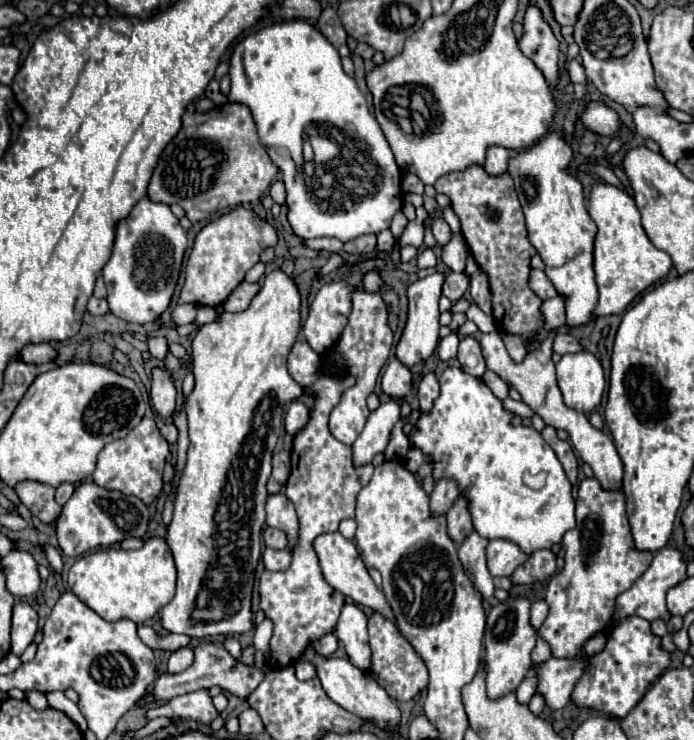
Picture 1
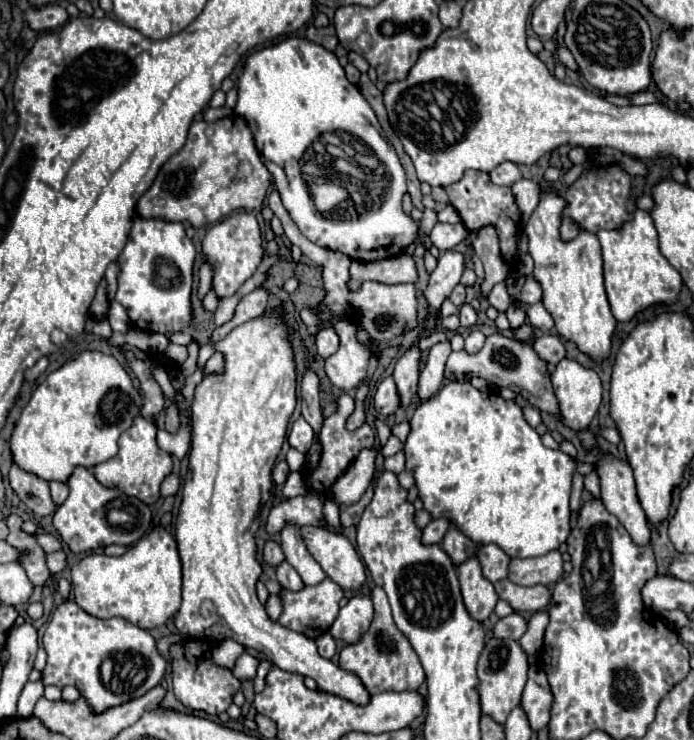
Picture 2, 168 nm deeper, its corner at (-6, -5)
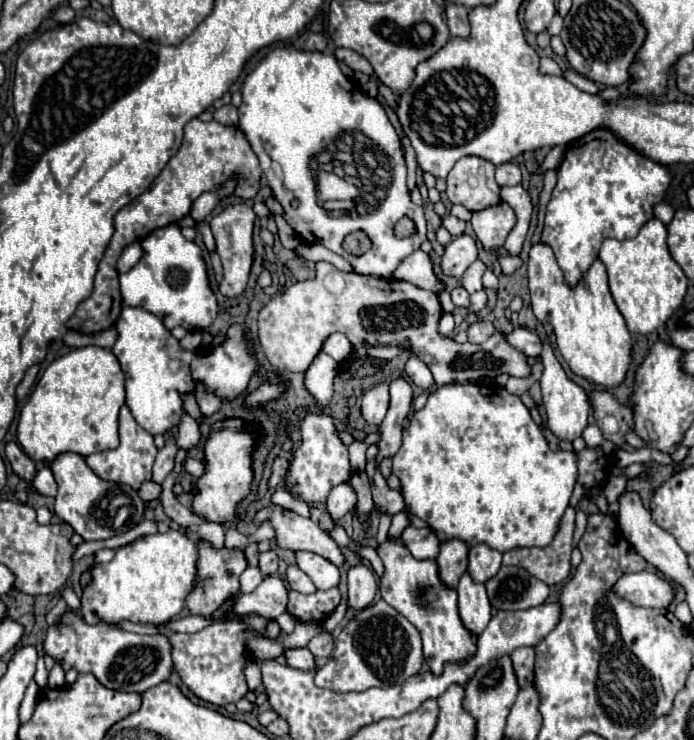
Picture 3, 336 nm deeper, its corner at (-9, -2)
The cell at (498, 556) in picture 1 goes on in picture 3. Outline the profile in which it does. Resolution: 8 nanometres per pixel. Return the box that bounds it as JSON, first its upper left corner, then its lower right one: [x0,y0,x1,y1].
[468,544,502,582]

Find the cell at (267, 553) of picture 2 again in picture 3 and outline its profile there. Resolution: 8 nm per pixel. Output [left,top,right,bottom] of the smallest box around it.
[258,550,278,576]

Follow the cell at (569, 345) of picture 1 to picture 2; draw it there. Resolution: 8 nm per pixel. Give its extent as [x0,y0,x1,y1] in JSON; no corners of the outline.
[533,335,565,365]

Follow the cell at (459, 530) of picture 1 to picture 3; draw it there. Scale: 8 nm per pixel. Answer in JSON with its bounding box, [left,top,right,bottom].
[436,540,468,588]

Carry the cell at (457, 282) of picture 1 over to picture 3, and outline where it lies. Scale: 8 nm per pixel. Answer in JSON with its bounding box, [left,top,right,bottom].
[452,286,470,308]

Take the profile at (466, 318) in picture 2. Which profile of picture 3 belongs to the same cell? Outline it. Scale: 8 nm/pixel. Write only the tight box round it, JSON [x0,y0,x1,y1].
[470,290,486,312]

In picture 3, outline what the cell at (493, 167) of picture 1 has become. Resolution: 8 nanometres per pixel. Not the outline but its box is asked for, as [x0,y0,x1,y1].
[496,162,522,186]

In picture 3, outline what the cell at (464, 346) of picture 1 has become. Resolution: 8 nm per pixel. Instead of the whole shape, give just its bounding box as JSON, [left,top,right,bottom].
[468,322,496,344]

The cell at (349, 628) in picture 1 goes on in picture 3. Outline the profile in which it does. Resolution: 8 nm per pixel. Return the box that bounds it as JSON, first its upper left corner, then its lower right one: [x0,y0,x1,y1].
[348,564,378,610]

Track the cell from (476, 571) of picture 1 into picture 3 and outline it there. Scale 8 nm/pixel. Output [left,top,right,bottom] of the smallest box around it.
[456,574,492,636]

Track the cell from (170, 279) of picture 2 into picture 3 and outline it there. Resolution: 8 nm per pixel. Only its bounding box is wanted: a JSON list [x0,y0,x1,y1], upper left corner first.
[120,224,216,330]

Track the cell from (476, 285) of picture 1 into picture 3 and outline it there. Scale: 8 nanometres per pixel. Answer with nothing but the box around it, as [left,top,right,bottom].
[472,202,516,250]

